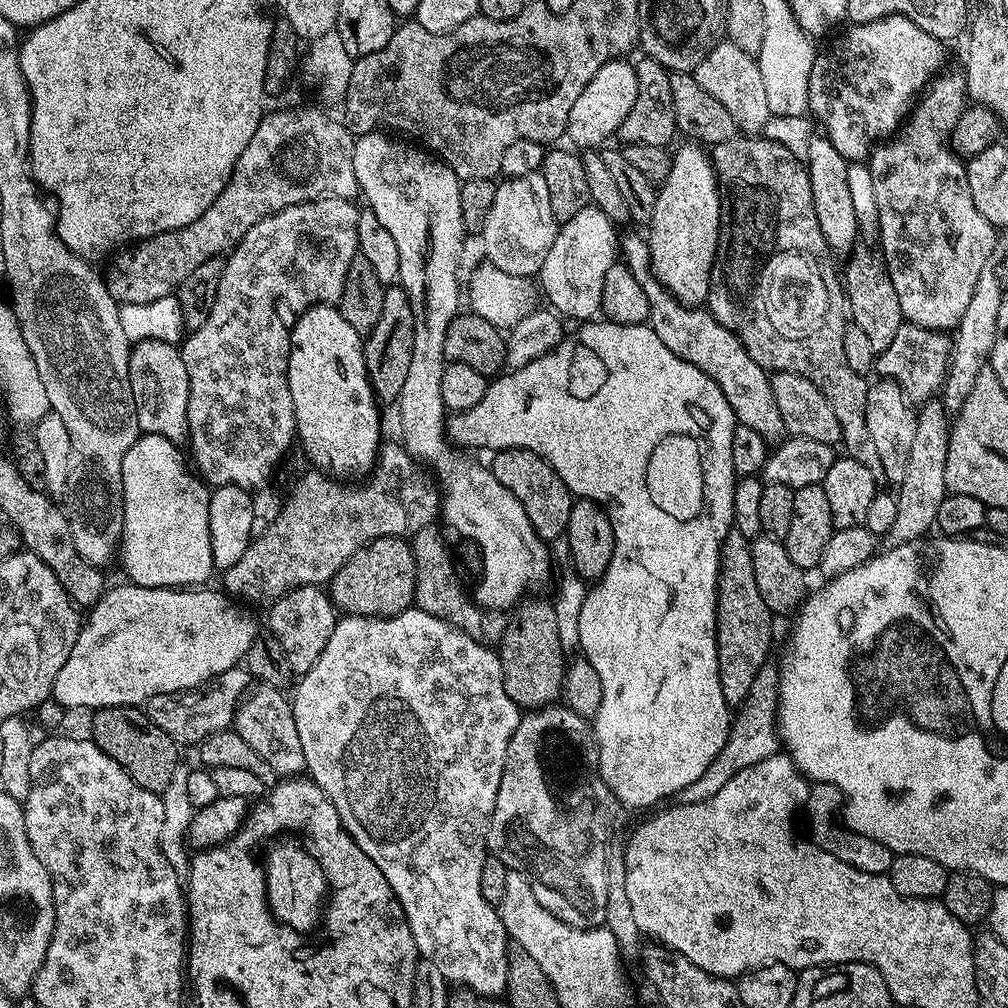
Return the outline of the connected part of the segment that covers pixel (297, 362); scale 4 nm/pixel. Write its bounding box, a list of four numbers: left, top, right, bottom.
[288,304,382,478]

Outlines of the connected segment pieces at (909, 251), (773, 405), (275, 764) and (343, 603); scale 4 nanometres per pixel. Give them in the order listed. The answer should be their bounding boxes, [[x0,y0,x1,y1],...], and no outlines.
[[866,71,998,333],[618,232,785,442],[234,683,305,778],[330,536,416,616]]

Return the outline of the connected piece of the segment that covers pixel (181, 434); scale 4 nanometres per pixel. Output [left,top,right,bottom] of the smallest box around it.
[128,340,190,446]

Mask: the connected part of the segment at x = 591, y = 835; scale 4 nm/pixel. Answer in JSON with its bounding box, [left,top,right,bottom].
[488,706,618,928]

